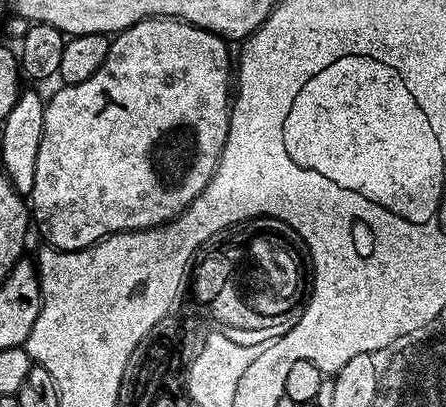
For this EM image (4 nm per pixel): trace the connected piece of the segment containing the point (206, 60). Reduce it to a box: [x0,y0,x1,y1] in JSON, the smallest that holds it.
[29,19,233,251]

